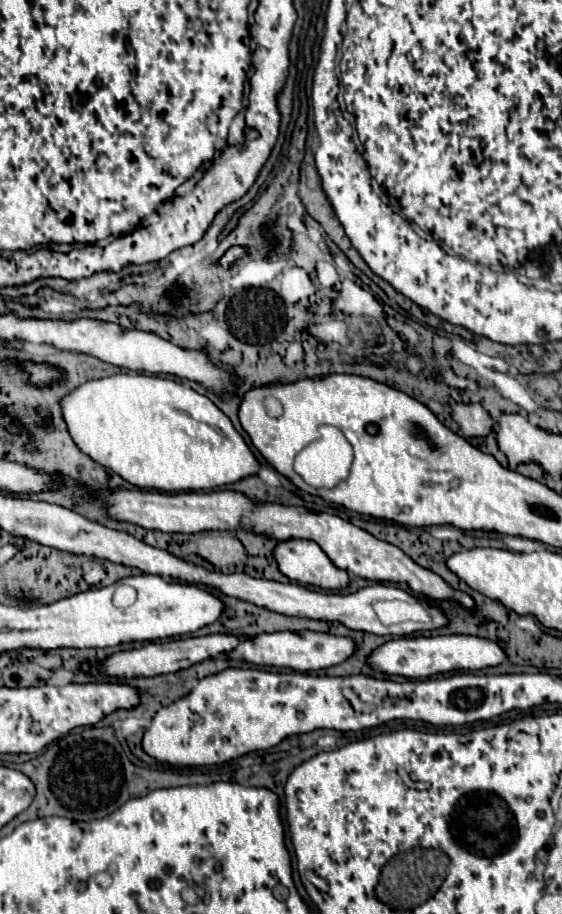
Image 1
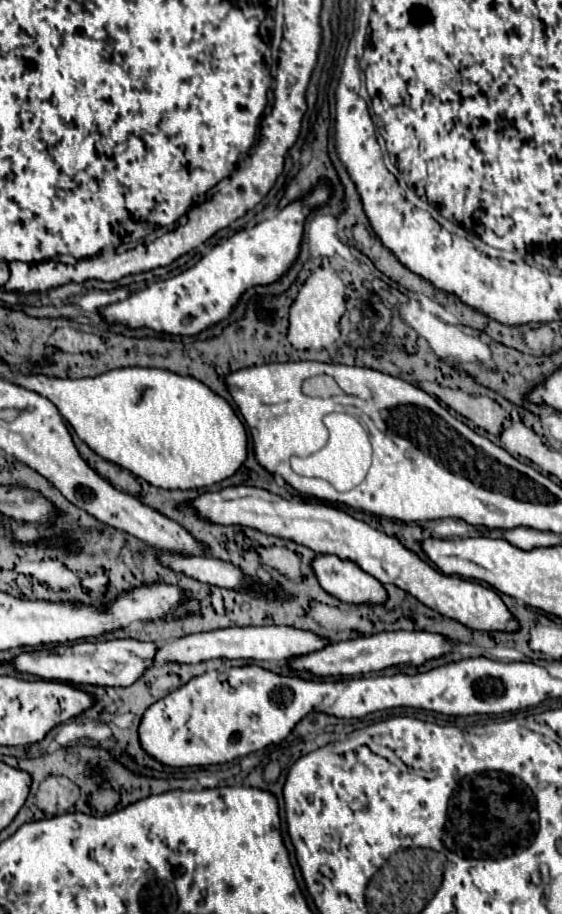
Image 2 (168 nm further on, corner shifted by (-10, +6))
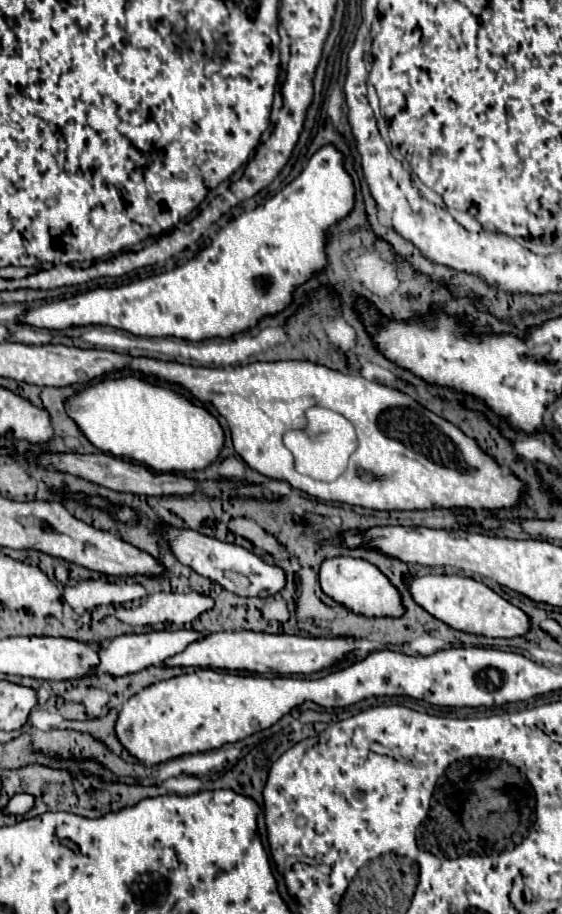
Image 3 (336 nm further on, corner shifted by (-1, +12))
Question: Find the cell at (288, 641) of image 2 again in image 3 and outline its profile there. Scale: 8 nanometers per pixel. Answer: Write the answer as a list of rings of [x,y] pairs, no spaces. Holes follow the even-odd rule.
[[[162,630],[162,632],[150,632],[150,634],[126,634],[126,636],[118,636],[112,638],[108,644],[104,642],[98,648],[98,656],[100,656],[100,664],[96,666],[98,672],[106,672],[112,676],[126,676],[126,674],[134,674],[140,672],[142,668],[148,666],[158,666],[162,664],[162,660],[182,652],[182,648],[186,648],[188,644],[192,644],[194,640],[198,640],[202,634],[194,632],[194,630]]]

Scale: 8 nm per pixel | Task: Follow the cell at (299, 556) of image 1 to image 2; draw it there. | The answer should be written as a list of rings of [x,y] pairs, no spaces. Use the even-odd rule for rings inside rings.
[[[317,554],[311,568],[319,584],[343,602],[381,604],[387,598],[387,592],[379,580],[359,570],[353,562],[343,562],[333,554]]]

